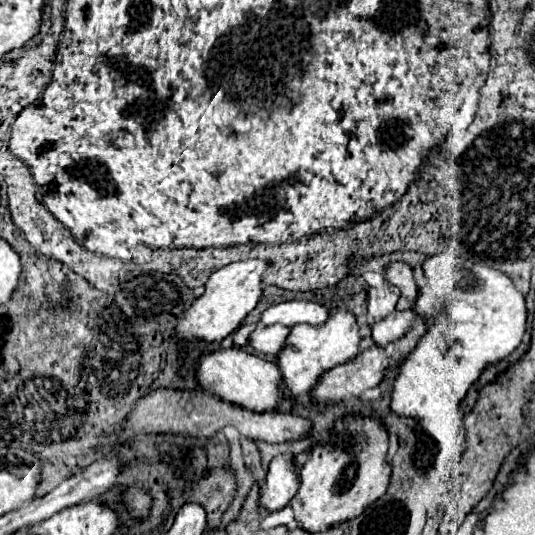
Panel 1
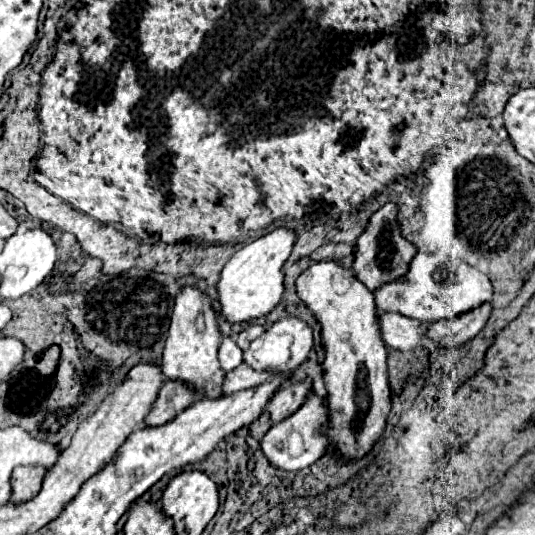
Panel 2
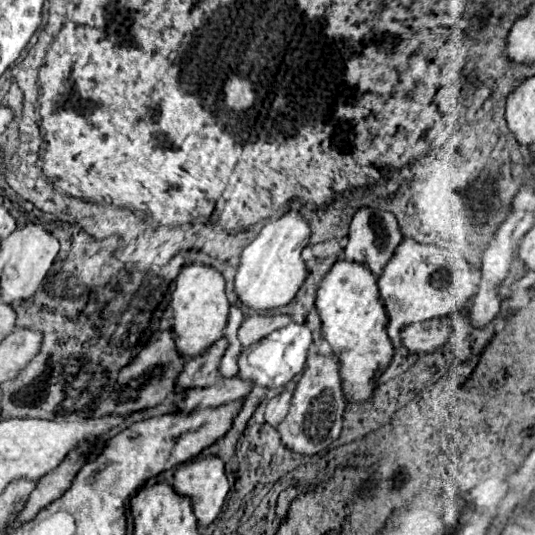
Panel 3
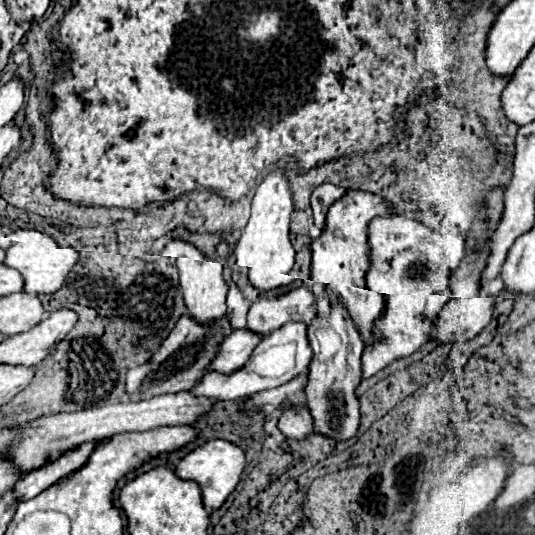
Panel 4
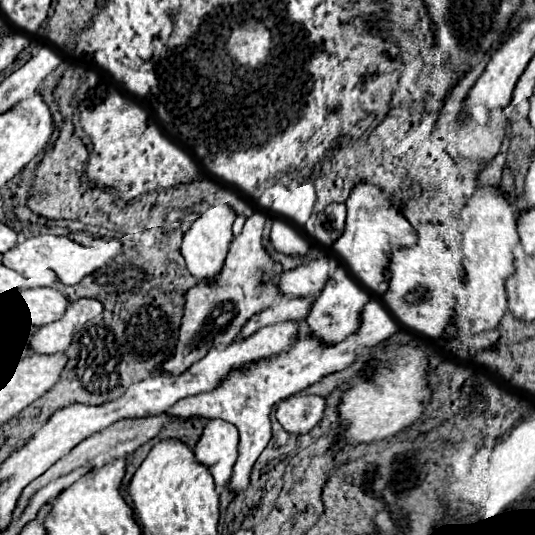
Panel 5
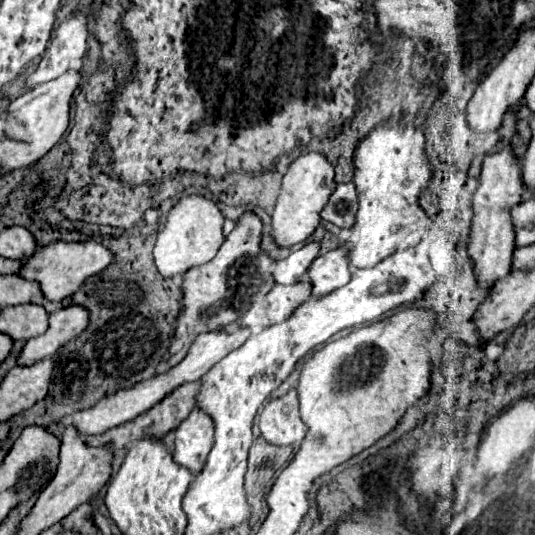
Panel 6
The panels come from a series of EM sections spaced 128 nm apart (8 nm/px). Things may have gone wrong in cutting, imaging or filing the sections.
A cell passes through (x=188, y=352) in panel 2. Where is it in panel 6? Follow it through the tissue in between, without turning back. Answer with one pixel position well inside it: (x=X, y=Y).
(x=193, y=234)

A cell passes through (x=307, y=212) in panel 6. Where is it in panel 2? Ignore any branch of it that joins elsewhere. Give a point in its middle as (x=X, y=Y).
(x=252, y=283)

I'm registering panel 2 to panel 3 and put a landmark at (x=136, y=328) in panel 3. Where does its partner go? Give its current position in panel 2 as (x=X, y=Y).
(x=139, y=326)

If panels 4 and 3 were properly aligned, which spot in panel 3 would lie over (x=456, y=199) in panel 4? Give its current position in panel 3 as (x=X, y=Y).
(x=457, y=211)

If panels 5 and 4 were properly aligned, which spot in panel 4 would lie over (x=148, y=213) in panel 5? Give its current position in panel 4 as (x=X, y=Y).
(x=138, y=209)

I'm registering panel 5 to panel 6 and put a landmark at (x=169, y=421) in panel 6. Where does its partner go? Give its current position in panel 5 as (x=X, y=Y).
(x=193, y=409)

